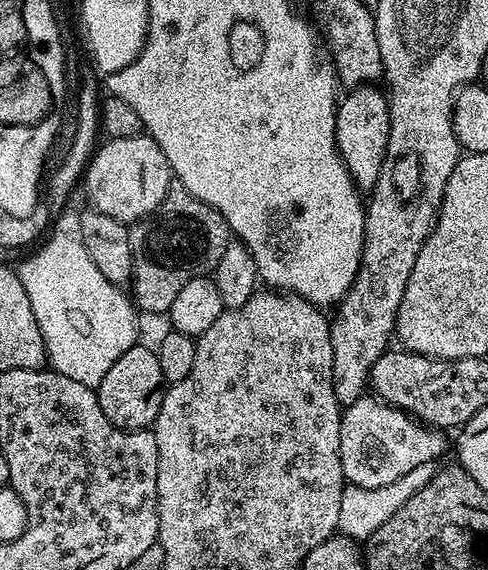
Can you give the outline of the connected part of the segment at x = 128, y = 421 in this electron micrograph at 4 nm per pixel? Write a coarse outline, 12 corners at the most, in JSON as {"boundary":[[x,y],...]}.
{"boundary":[[139,343],[96,386],[118,429],[146,431],[164,382],[157,352]]}

